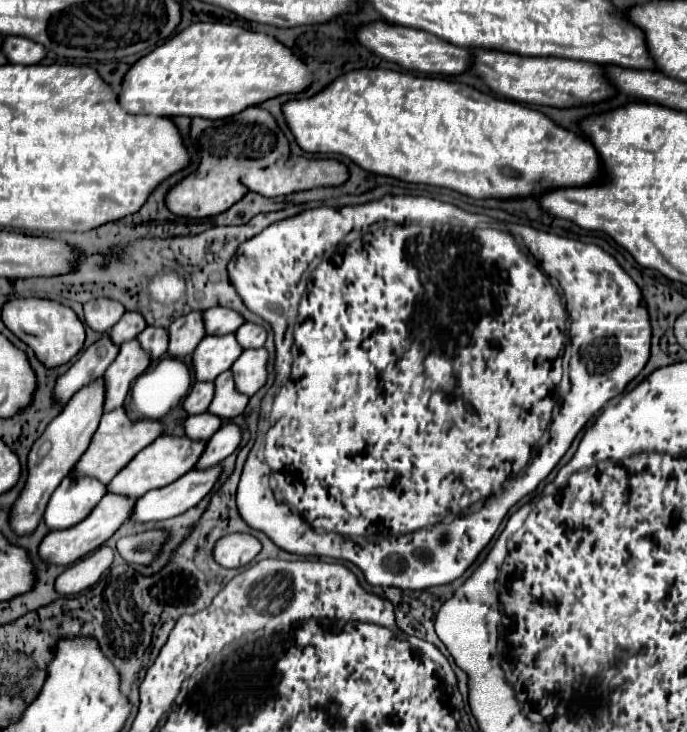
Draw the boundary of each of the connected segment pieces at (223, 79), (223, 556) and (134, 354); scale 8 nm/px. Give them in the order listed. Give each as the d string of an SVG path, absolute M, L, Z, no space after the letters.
M194 23L164 41L152 53L138 59L122 77L118 103L128 113L144 115L164 115L164 117L206 117L206 119L224 119L240 113L242 109L272 99L282 93L298 93L306 89L312 81L308 67L282 43L264 33L254 33L236 25L226 23Z
M232 533L216 541L214 557L216 563L222 567L244 567L258 555L260 549L262 545L254 535Z
M136 339L126 341L120 345L118 357L112 361L112 365L104 373L104 411L112 411L116 407L122 407L130 385L136 377L140 377L146 367L150 365L148 353L138 345Z

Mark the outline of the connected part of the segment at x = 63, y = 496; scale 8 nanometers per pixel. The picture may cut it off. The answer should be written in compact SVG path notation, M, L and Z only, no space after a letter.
M68 475L50 497L44 513L44 523L50 531L70 529L72 525L84 521L84 517L92 513L92 509L100 503L104 495L106 487L100 481L90 477L72 479Z

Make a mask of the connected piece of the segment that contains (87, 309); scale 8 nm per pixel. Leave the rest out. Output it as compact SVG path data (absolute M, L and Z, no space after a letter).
M94 299L84 303L84 319L92 331L108 333L124 315L124 307L114 299Z

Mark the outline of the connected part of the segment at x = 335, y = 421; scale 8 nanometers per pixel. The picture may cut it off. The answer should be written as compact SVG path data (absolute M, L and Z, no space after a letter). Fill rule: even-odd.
M384 195L382 199L368 201L364 205L348 205L348 207L322 205L316 209L306 209L294 217L286 217L284 221L268 225L254 239L248 239L246 243L238 245L236 253L232 255L232 259L228 263L228 277L230 277L236 293L240 295L244 305L248 307L248 311L252 311L252 313L256 313L268 321L272 331L274 331L274 345L276 345L276 363L274 363L276 381L262 399L258 420L257 434L266 433L264 456L259 452L254 453L254 449L250 452L236 493L237 508L248 527L262 531L272 543L276 543L280 549L294 553L294 555L346 559L354 565L358 565L364 573L364 579L376 587L396 587L396 589L422 591L428 587L452 583L476 561L480 551L490 543L490 539L498 531L498 527L500 527L502 519L506 517L506 513L510 511L510 507L516 505L524 495L532 493L548 477L548 473L558 465L558 461L562 459L566 449L572 445L572 441L580 433L580 429L610 399L618 397L634 377L640 375L640 371L644 369L644 365L648 363L648 357L650 357L650 337L652 337L650 315L648 315L648 309L644 305L642 289L620 267L620 263L612 255L608 255L604 249L596 247L594 243L582 243L576 239L558 237L554 233L546 233L546 231L538 231L538 229L528 229L522 235L522 239L530 251L530 255L528 255L510 231L492 229L490 225L494 225L494 223L486 223L482 217L472 215L472 213L452 205L452 203L442 203L442 201L426 199L426 197ZM448 219L460 219L464 225L478 227L478 229L468 229L464 225L458 225L458 229L446 229L446 225L440 225L438 229L436 229L436 225L418 225L418 223L448 221ZM328 249L334 249L334 255L326 257L318 263L318 267L312 271L312 285L300 297L300 303L298 303L300 323L294 327L293 337L293 328L290 324L292 309L296 303L298 279L302 277L302 273L306 271L310 261L314 257L322 257L324 251L328 251ZM546 273L560 283L560 289L564 291L564 297L566 297L568 313L566 313L566 309L558 297L558 291L554 289L554 285ZM568 315L570 315L570 323L572 323L570 325L572 393L562 403L560 415L552 417L552 411L556 407L556 389L558 389L560 379L562 379L562 347L566 343ZM548 427L550 427L550 443L546 447L542 447L538 453L536 445L544 437L544 431ZM266 473L272 479L276 479L278 493L280 493L282 501L276 501L274 493L270 493L272 487L268 483ZM476 503L484 503L484 505L478 511L472 511L472 507ZM322 533L336 533L336 535L340 535L344 539L352 539L352 541L322 541Z

